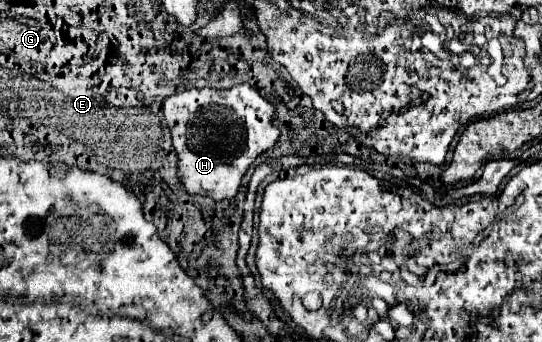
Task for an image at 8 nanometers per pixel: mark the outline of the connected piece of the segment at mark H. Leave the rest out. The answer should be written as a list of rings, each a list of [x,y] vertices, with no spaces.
[[[247,83],[231,89],[185,89],[163,101],[177,153],[177,177],[187,193],[199,193],[213,201],[235,197],[241,177],[257,155],[275,145],[279,129],[271,125],[275,107]]]

